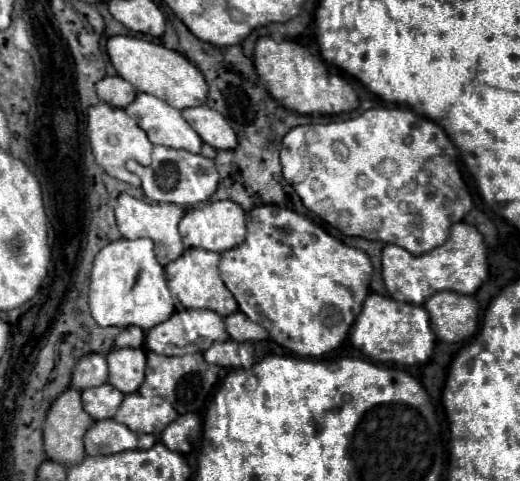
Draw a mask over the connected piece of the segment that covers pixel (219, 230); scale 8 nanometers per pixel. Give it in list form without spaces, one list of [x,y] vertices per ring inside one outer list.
[[[226,199],[226,201],[208,201],[208,203],[198,203],[186,209],[186,215],[180,221],[180,235],[186,247],[200,247],[206,251],[228,251],[240,243],[244,243],[246,237],[246,213],[244,209]]]

